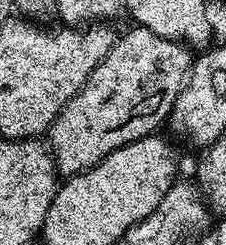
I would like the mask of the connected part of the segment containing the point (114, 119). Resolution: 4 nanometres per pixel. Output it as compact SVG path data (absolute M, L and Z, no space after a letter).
M130 26L126 35L122 34L113 48L99 61L99 65L87 77L83 89L67 101L67 105L55 117L55 121L47 132L47 146L53 152L53 165L61 177L77 175L95 166L107 153L115 153L123 145L131 141L139 141L145 135L154 134L160 123L164 124L173 110L179 93L185 88L185 80L193 67L194 52L184 43L175 39L159 37L159 33L151 33L146 27Z

